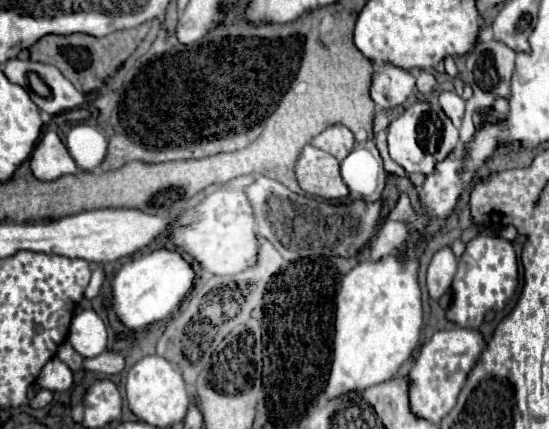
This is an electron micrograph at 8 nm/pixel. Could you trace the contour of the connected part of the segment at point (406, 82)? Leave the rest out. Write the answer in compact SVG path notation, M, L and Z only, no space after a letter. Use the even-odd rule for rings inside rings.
M383 62L377 66L371 84L371 98L381 108L395 108L403 104L415 88L415 76L411 70Z

